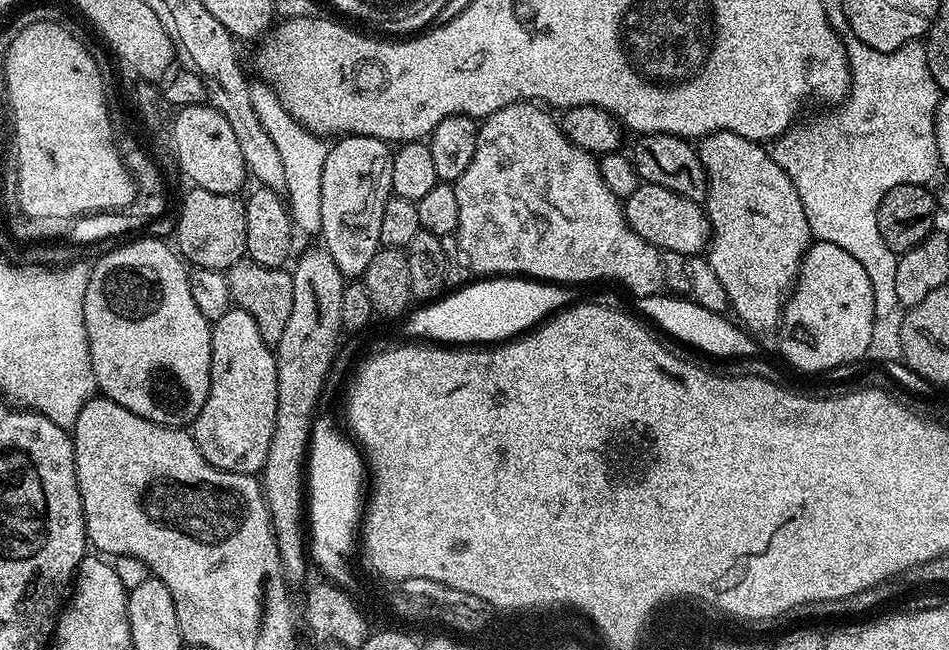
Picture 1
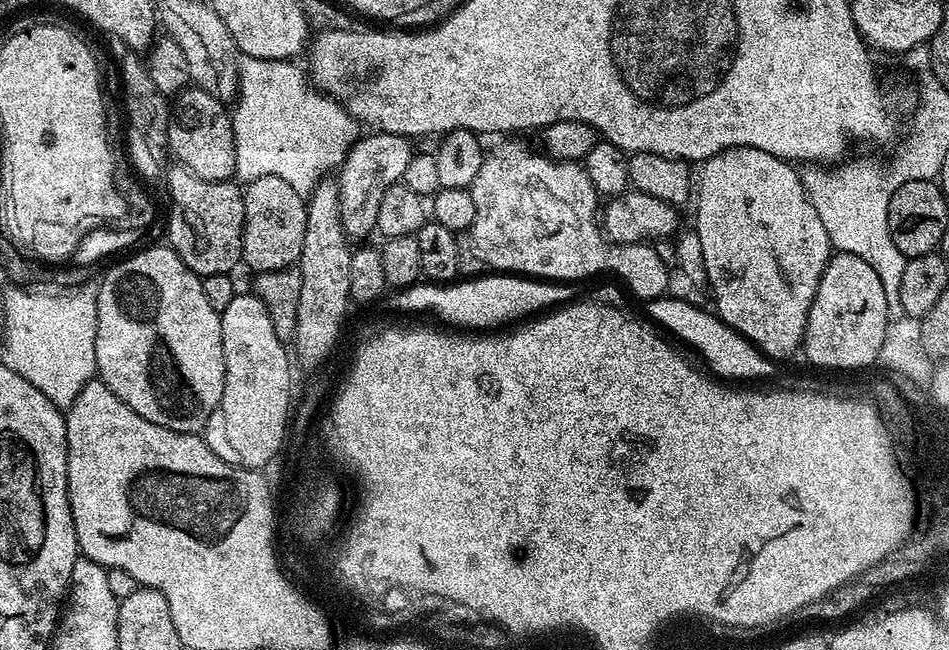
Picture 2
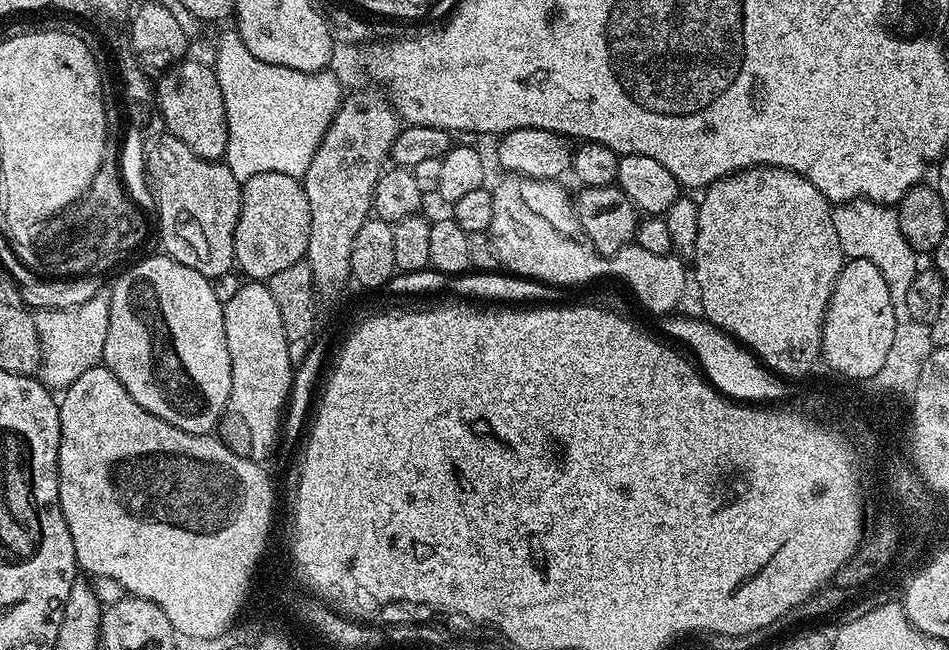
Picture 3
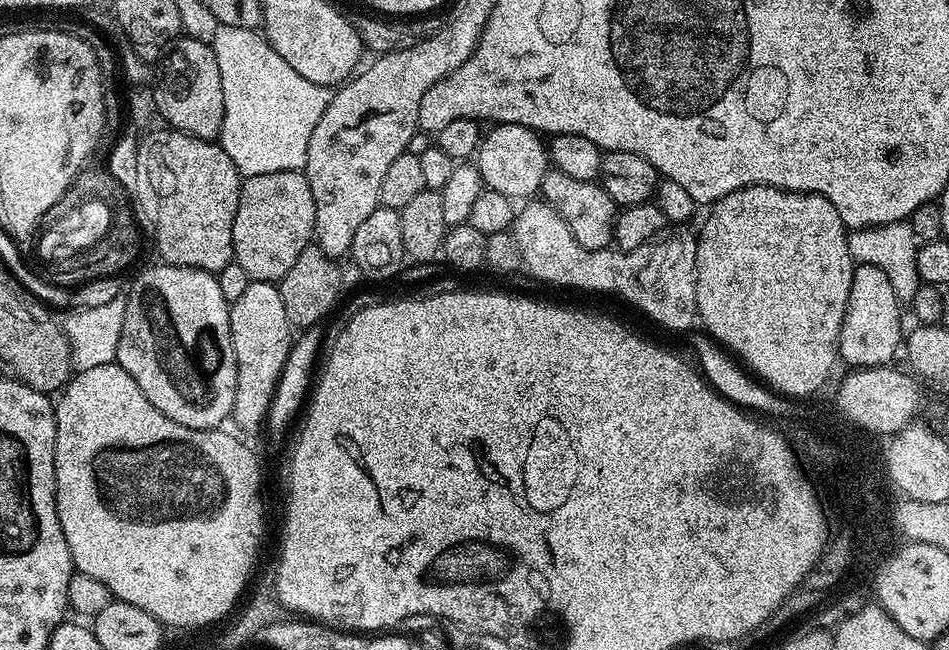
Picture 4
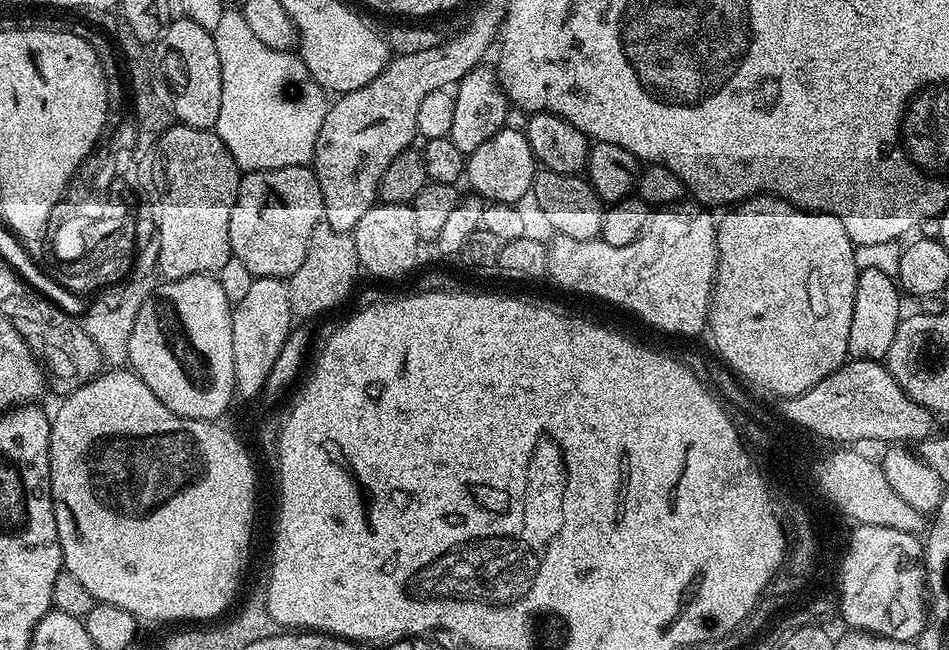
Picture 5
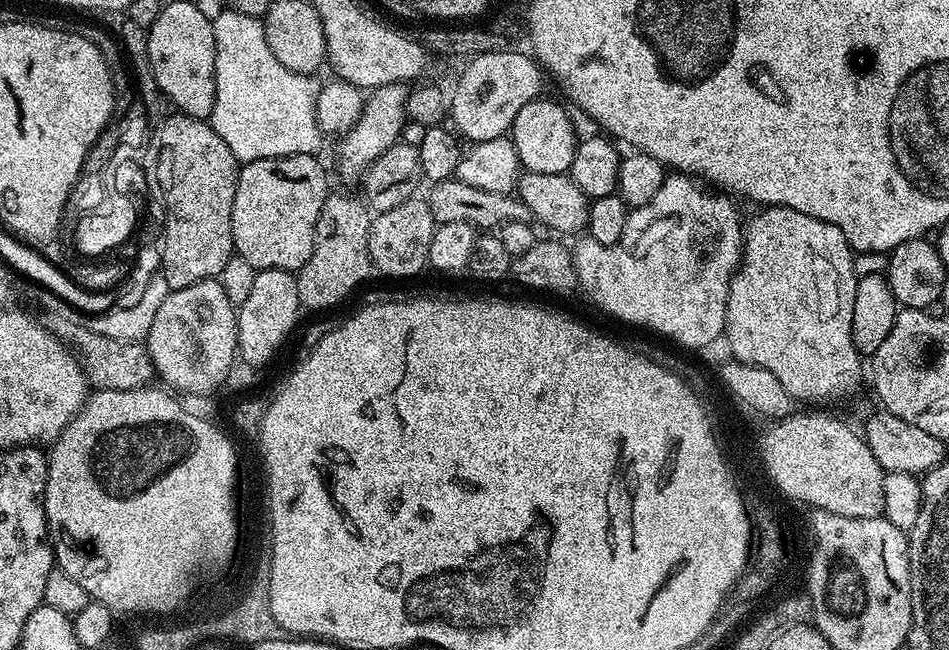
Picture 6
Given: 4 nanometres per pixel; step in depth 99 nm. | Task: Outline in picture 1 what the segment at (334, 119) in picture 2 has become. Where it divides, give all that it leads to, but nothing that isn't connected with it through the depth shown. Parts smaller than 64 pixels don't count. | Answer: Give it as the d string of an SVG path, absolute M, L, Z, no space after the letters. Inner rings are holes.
M253 87L252 101L262 126L268 131L270 138L274 138L274 146L278 146L278 154L282 154L282 166L286 166L286 182L290 193L290 211L293 225L299 231L301 228L304 232L319 233L322 226L322 172L329 149L325 137L311 132L297 122L280 105L280 99L276 97L271 87Z

